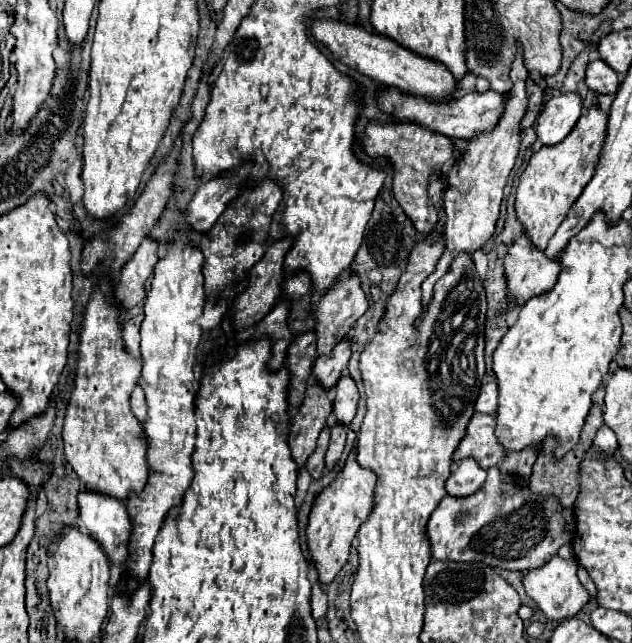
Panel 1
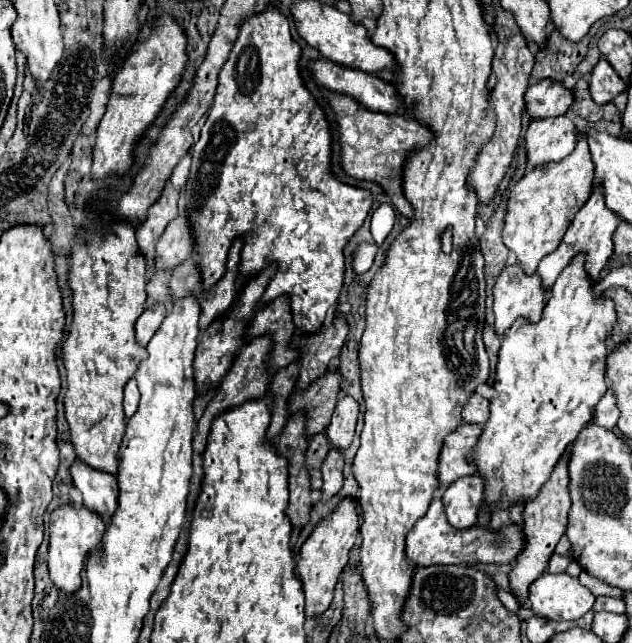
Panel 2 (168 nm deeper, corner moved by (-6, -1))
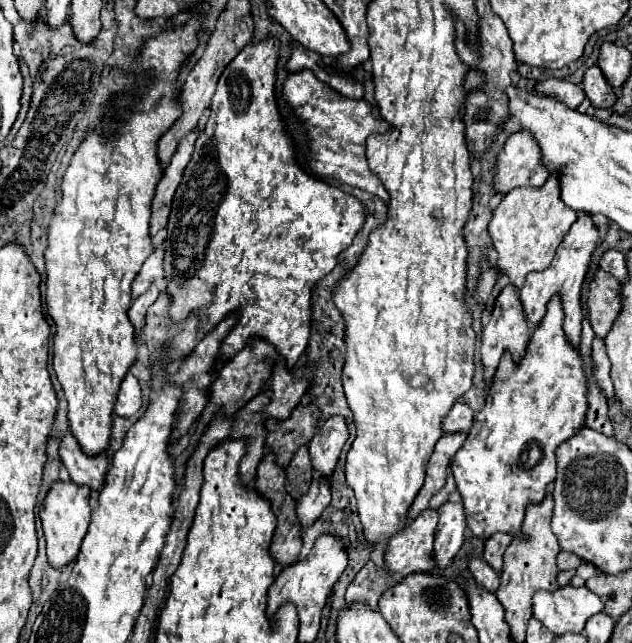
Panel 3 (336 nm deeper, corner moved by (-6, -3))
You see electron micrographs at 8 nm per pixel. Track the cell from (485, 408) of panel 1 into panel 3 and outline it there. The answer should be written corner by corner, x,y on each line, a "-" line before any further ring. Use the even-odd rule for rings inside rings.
457,401
441,421
441,429
443,433
457,433
469,429
471,423
473,423
473,411
463,401

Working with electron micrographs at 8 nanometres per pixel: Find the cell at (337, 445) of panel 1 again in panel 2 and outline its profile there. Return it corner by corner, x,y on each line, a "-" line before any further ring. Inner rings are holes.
331,449
321,471
323,471
323,487
321,487
321,499
327,501
331,499
335,493
339,493
341,485
343,485
343,463
345,463
345,455
341,449

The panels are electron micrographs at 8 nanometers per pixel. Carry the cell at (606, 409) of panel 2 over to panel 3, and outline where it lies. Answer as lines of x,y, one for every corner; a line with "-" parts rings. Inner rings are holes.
601,337
593,339
593,363
595,363
595,379
601,387
601,391
607,395
607,399
611,399
613,395
613,381
609,375
609,359
607,359
607,351
605,351
605,341

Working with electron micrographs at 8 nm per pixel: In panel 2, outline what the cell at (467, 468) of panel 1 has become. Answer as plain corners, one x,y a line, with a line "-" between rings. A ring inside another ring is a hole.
469,475
453,481
443,493
443,505
447,519
453,527
465,529
477,523
477,513
483,505
485,479
481,475

